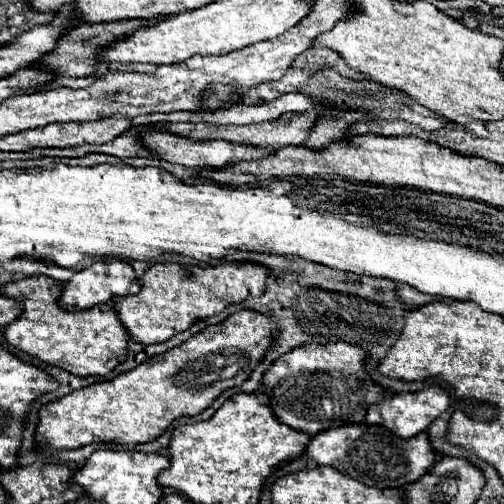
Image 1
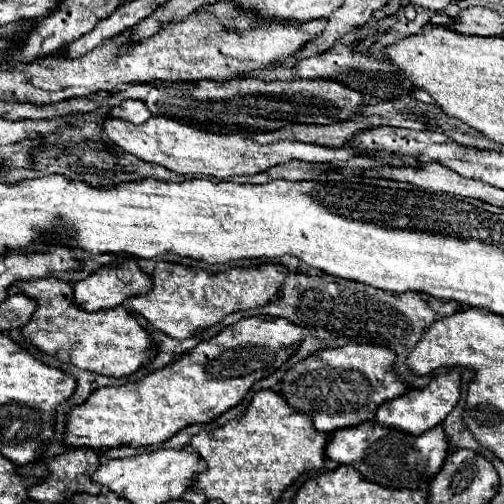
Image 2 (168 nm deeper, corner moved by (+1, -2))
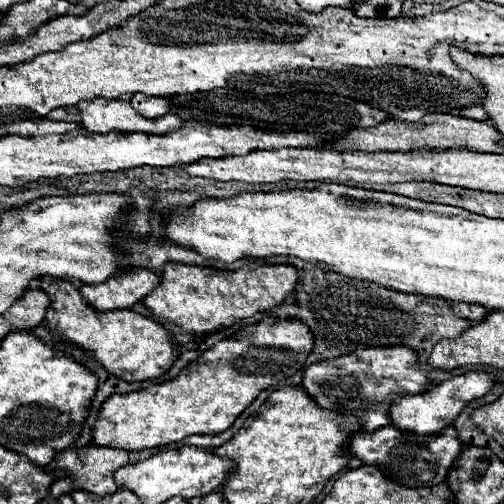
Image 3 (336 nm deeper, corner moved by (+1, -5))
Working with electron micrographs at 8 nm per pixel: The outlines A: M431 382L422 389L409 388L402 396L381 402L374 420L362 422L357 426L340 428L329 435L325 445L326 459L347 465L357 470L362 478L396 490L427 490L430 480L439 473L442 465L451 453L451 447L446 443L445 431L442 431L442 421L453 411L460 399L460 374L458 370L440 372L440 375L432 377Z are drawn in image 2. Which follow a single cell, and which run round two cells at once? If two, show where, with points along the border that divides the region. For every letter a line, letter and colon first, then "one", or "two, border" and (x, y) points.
A: two, border (374, 418), (383, 425), (413, 434), (420, 433), (437, 424), (441, 425)

